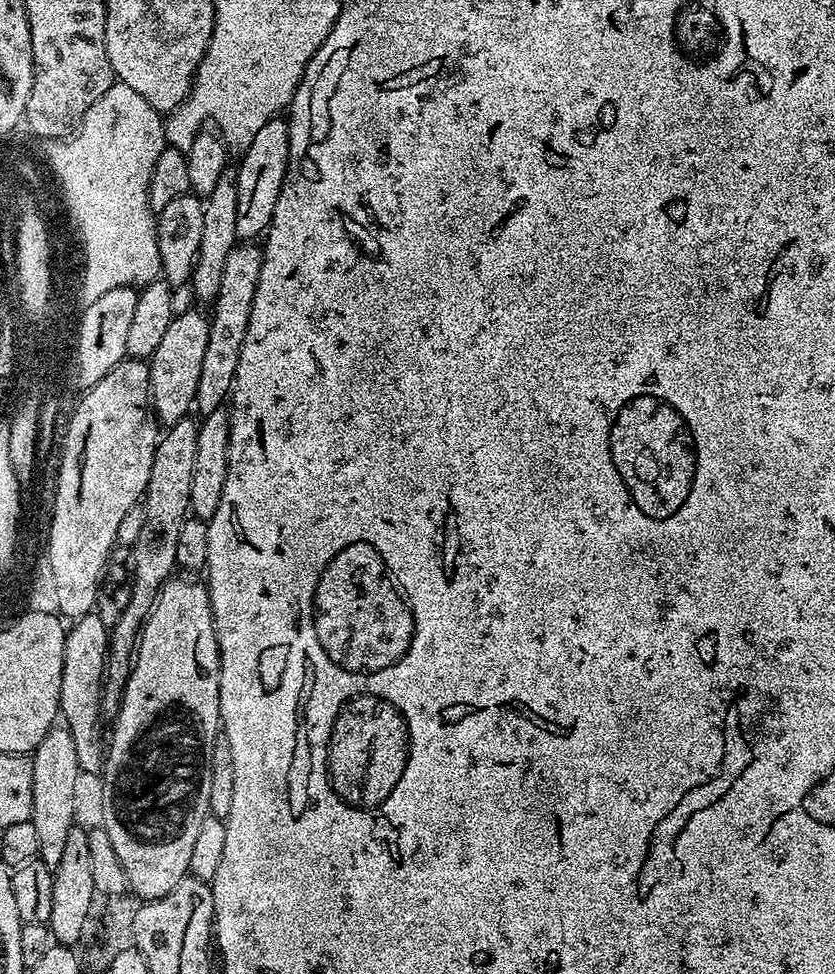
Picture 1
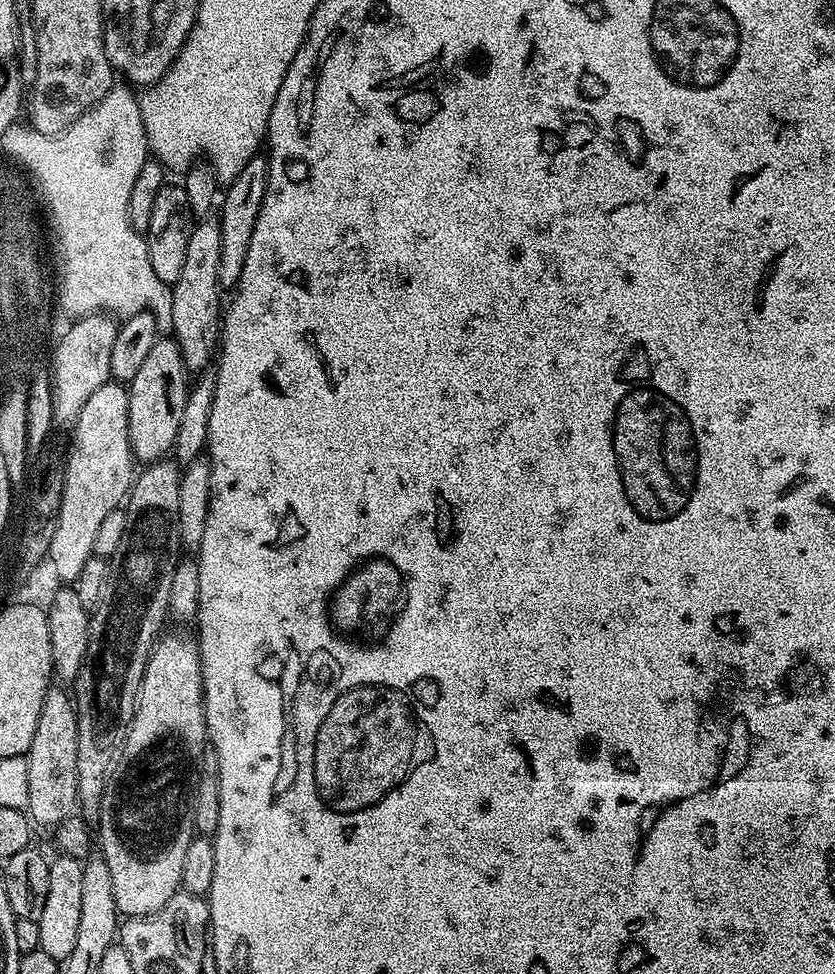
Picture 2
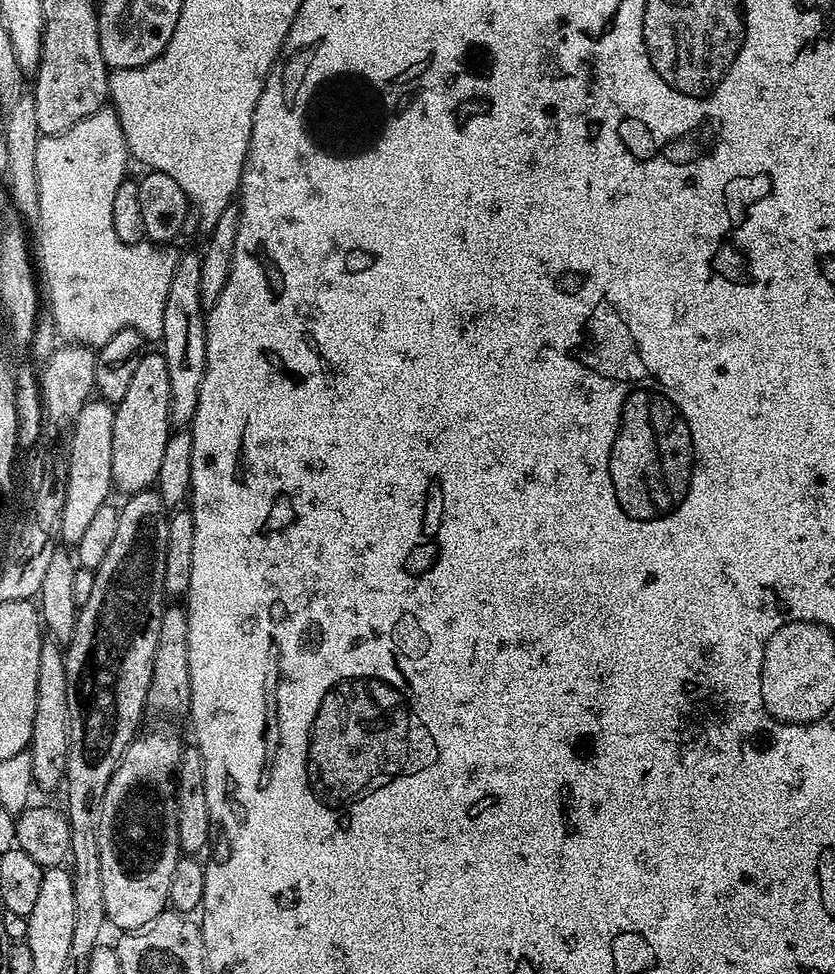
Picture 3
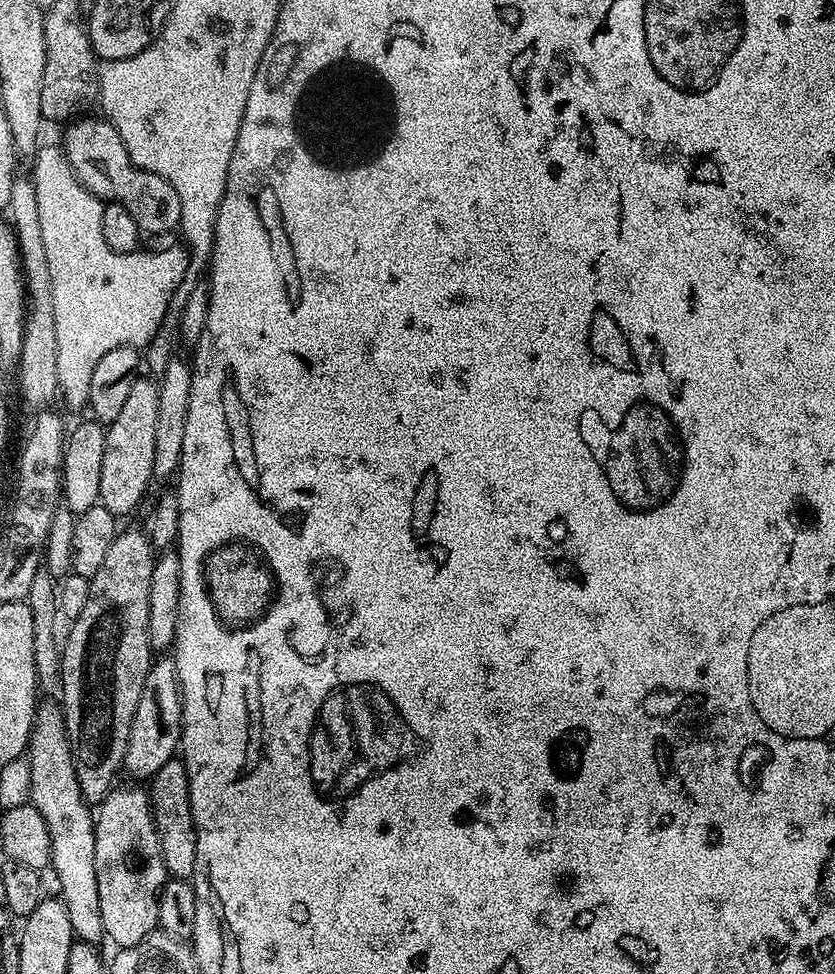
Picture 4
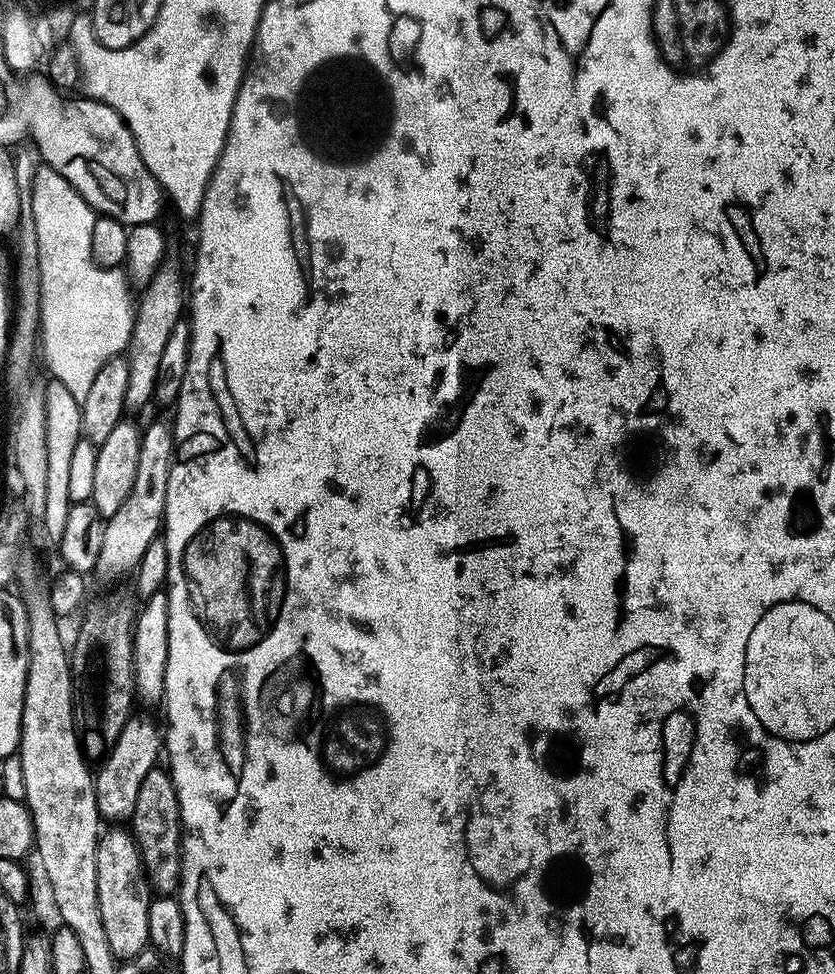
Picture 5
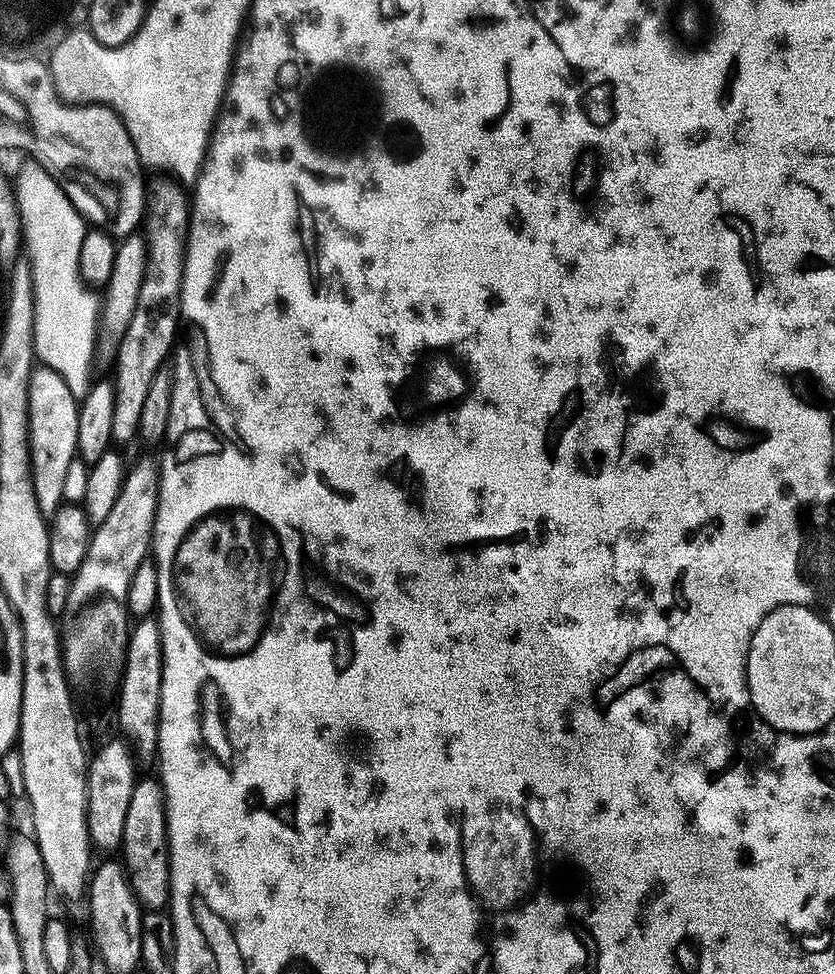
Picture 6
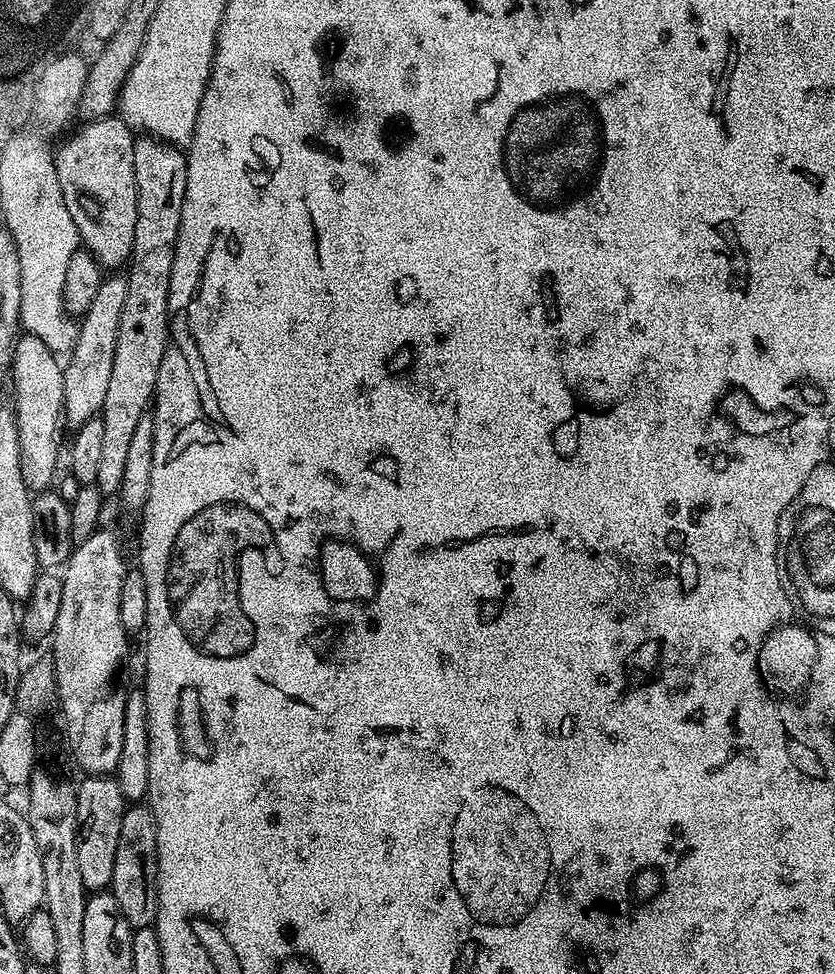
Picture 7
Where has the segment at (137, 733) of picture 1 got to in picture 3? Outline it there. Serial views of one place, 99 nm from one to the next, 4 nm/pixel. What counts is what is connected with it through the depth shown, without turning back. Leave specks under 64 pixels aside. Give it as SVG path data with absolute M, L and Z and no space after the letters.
M146 732L137 735L118 762L118 766L110 778L110 786L106 786L106 798L102 798L102 826L98 826L98 854L102 854L102 898L106 898L107 923L113 924L114 927L120 928L119 930L124 932L147 928L166 911L169 907L170 874L174 874L174 866L182 855L178 838L178 810L176 809L176 780L174 777L180 767L180 756L185 750L185 745L180 744L180 736L176 732Z

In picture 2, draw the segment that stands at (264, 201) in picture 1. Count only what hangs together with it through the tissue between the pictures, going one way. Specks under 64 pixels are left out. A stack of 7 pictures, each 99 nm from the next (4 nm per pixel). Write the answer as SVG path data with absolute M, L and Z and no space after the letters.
M256 155L242 166L242 174L238 174L232 183L227 185L225 194L218 204L218 219L222 230L222 252L218 258L218 282L221 289L235 289L240 281L242 266L246 266L246 250L250 250L250 234L254 234L254 222L258 220L258 210L262 206L262 198L266 192L268 181L268 162L263 155Z

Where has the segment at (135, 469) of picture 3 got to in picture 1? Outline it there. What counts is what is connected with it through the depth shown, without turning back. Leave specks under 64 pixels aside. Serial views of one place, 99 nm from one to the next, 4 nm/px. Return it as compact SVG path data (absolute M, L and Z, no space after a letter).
M177 311L170 326L166 326L166 334L162 334L162 342L158 342L158 350L154 350L147 361L150 407L161 425L177 424L193 411L198 374L202 372L202 358L206 354L206 338L210 338L208 321L205 313L203 316L200 312Z

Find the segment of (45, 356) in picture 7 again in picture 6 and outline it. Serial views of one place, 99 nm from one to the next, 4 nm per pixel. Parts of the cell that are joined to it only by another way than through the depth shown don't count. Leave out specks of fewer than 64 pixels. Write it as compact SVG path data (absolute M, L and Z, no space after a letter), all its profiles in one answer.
M33 367L29 375L28 394L29 454L32 463L34 494L37 496L38 510L45 518L51 518L56 509L65 503L62 486L70 462L77 459L78 442L78 398L70 394L70 386L53 368Z

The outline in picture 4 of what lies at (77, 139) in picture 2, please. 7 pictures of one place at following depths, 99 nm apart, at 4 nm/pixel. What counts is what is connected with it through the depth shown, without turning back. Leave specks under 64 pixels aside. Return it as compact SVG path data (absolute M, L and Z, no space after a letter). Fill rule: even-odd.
M41 147L39 151L35 153L34 161L36 160L36 165L33 166L32 172L30 172L30 179L34 186L34 190L37 191L38 217L39 221L41 222L43 245L46 250L46 261L48 261L50 268L50 286L53 287L54 331L57 335L57 386L58 388L76 388L76 384L64 384L64 380L76 380L76 376L92 376L94 374L94 366L98 366L98 362L102 362L103 355L107 354L109 350L114 350L115 348L117 348L118 346L122 346L123 344L129 344L129 346L131 346L132 348L143 349L145 347L144 344L150 343L151 340L155 338L156 331L159 330L160 323L163 322L164 315L166 315L168 312L168 303L171 302L172 295L175 294L176 288L178 292L178 289L184 283L184 275L186 274L186 266L188 265L189 254L187 247L181 246L179 243L177 243L178 245L172 244L169 246L169 248L162 249L161 252L144 252L145 250L137 250L131 252L130 254L118 254L114 250L110 250L110 246L106 246L106 238L102 238L102 210L104 209L104 204L102 203L100 197L95 196L95 194L88 191L88 189L85 188L83 184L81 184L80 180L72 173L72 168L68 164L68 160L66 159L66 157L64 157L63 151L61 151L59 147L43 148L44 147ZM92 276L100 276L101 282L104 283L104 289L102 289L101 292L84 292L84 287L86 287L87 284L91 282Z

